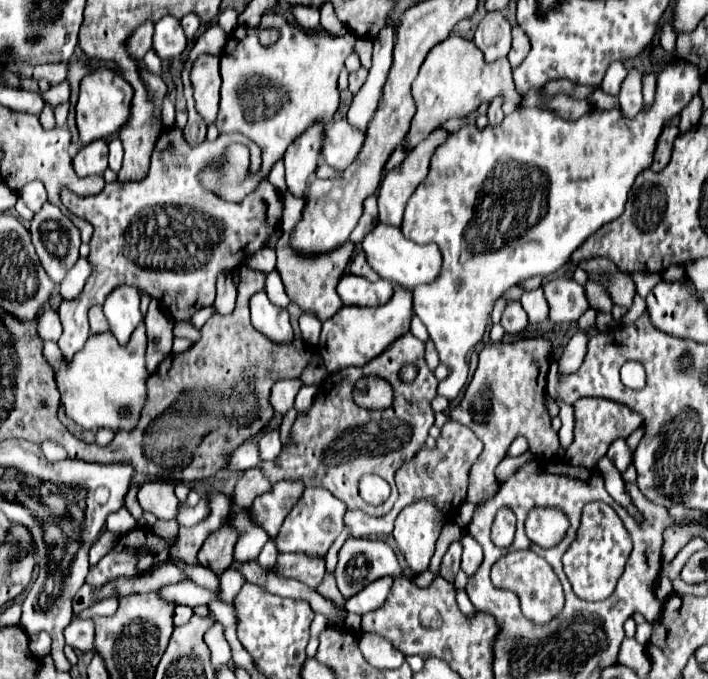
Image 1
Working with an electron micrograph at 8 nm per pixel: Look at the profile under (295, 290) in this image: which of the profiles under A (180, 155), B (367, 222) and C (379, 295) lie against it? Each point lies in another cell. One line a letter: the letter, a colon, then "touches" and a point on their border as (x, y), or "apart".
A: touches (278, 240)
B: touches (353, 243)
C: touches (337, 286)

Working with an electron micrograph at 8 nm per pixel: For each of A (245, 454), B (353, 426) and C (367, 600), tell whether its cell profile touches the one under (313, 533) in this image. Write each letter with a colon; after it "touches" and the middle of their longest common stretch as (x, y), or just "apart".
A: apart
B: touches (331, 493)
C: apart

